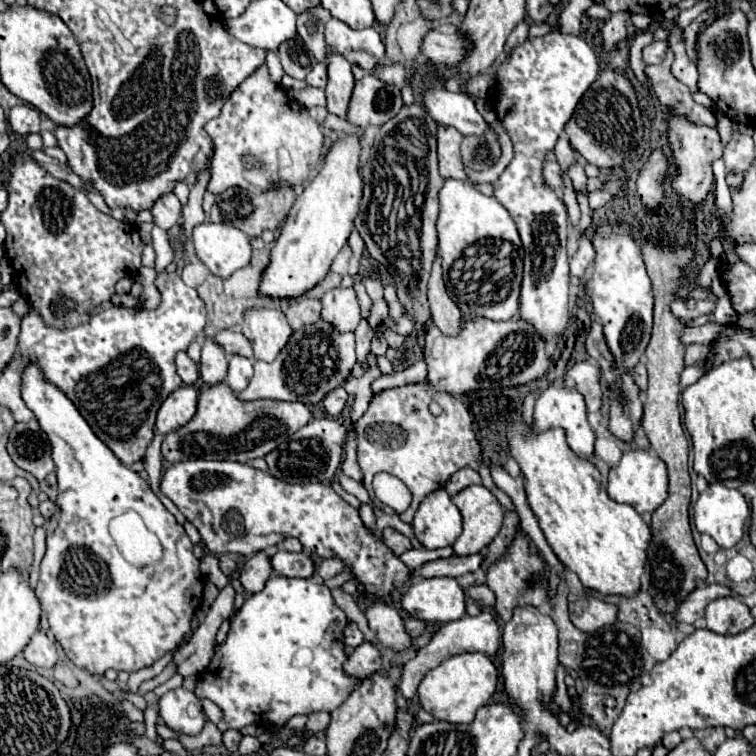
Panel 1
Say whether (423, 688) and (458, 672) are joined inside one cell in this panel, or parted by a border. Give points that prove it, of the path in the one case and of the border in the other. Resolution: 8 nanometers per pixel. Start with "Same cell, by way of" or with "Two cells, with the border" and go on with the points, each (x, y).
Same cell, by way of (440, 679)

